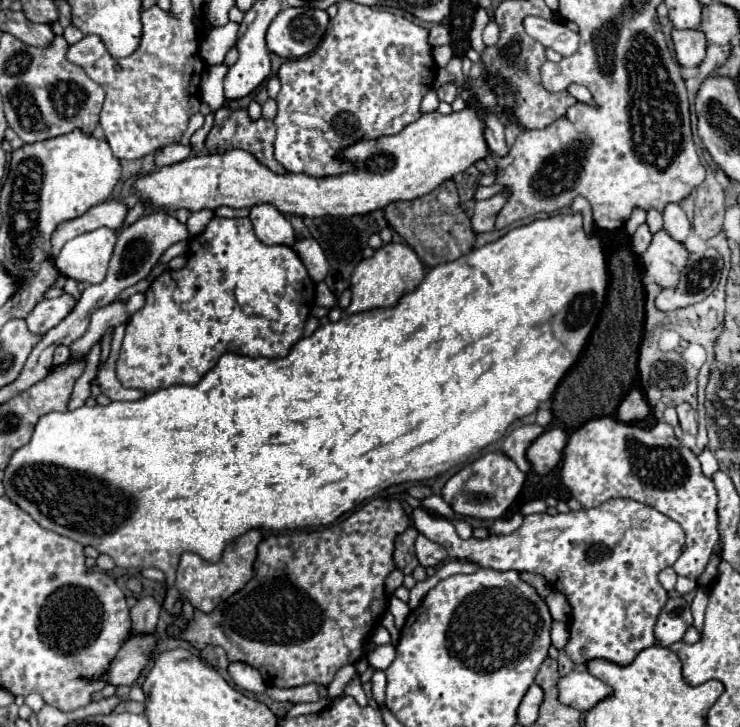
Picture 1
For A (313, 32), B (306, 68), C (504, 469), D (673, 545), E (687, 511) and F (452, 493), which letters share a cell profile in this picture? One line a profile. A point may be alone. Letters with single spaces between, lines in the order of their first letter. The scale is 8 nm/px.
A
B
C F
D
E

